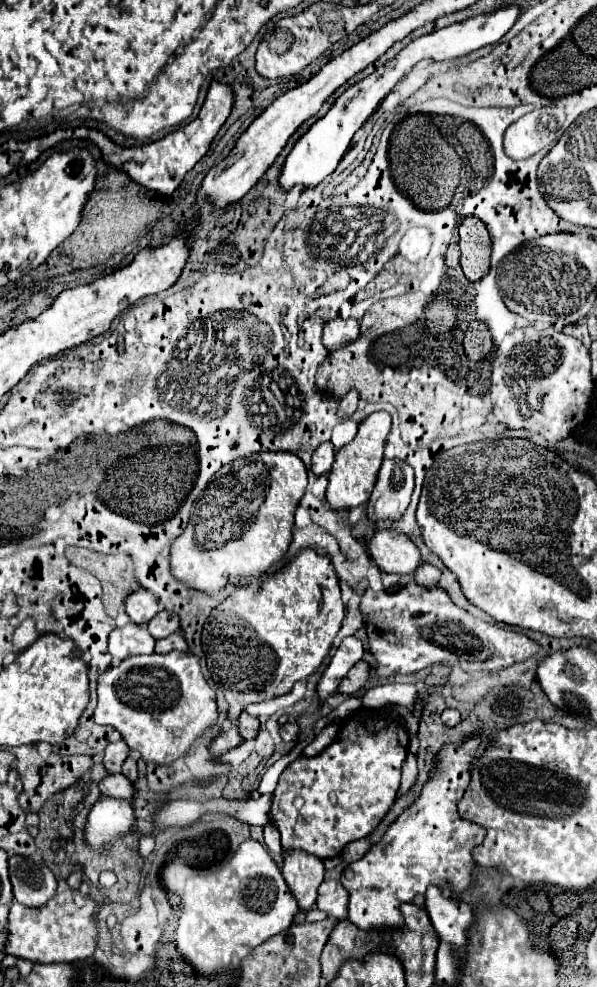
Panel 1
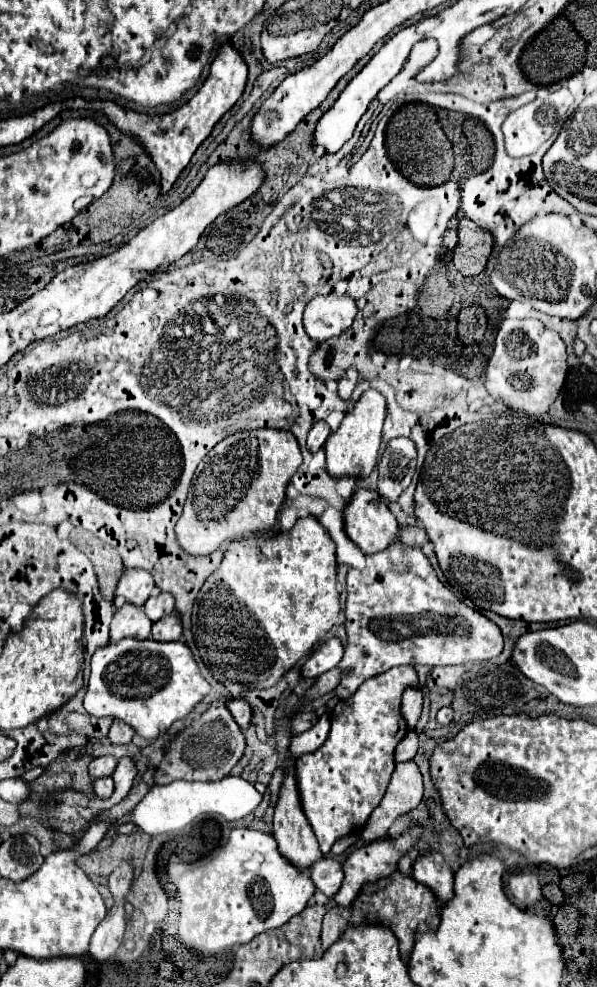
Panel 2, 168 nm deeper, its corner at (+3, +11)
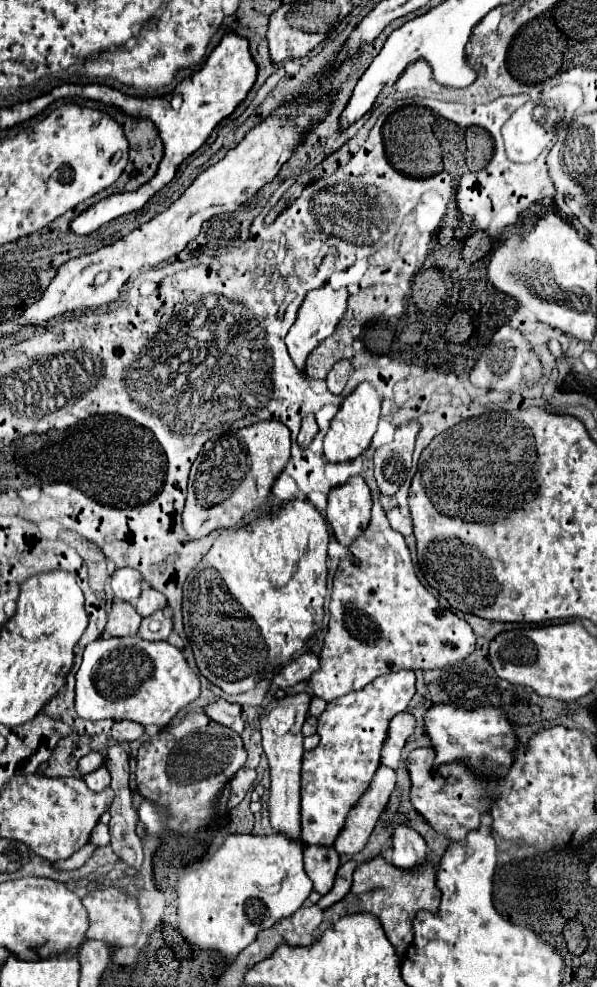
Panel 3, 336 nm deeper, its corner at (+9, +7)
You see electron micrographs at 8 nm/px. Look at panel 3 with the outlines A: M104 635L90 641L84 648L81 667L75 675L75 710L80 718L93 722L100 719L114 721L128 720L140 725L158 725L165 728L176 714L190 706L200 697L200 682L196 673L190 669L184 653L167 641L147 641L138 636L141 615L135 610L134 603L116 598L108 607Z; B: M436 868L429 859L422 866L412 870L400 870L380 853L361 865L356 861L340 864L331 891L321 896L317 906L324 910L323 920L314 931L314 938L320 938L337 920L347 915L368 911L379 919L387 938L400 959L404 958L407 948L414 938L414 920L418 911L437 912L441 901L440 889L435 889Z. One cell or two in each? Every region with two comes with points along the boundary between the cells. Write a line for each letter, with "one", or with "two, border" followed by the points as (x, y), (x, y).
A: two, border (104, 635), (116, 637), (129, 634), (137, 635)
B: two, border (357, 863), (351, 874), (349, 890), (339, 900), (324, 910)

